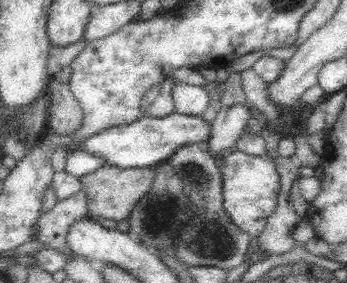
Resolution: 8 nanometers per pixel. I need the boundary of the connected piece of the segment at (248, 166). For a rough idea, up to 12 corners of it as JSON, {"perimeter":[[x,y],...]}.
{"perimeter":[[267,152],[221,161],[225,212],[258,238],[281,192]]}

